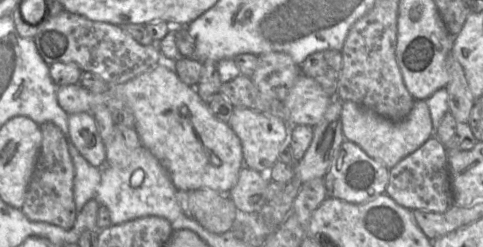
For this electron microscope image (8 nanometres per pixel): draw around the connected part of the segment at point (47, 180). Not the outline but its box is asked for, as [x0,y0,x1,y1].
[21,122,77,229]

